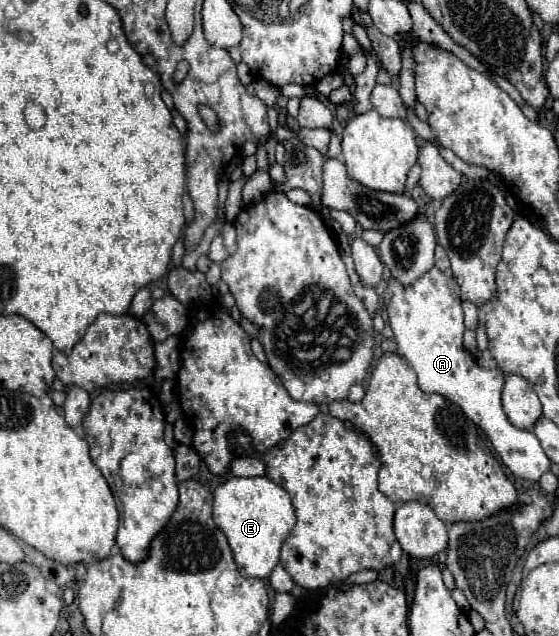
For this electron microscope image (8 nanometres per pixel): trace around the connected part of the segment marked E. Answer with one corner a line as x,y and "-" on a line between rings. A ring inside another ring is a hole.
231,476
227,482
217,486
213,494
215,494
213,520
227,536
239,572
243,576
267,580
273,568
279,564
281,544
285,542
285,538
289,536
297,522
289,494
267,476
255,478

